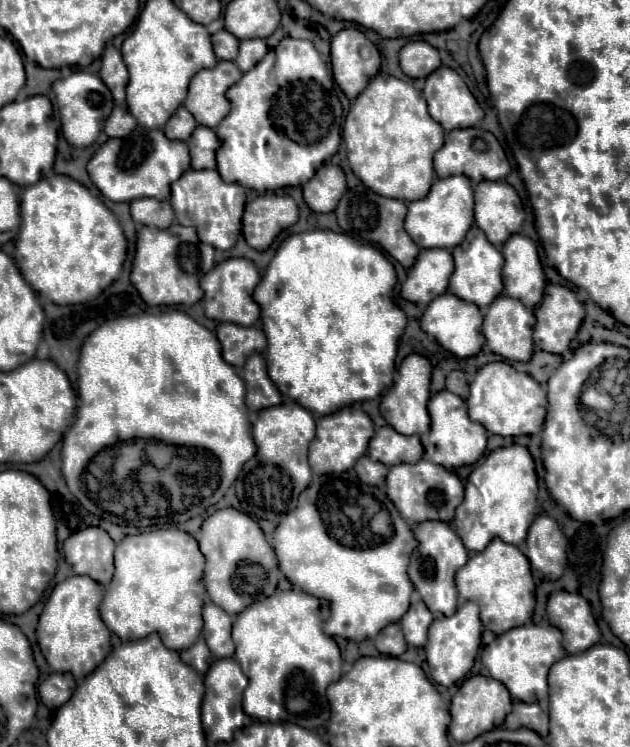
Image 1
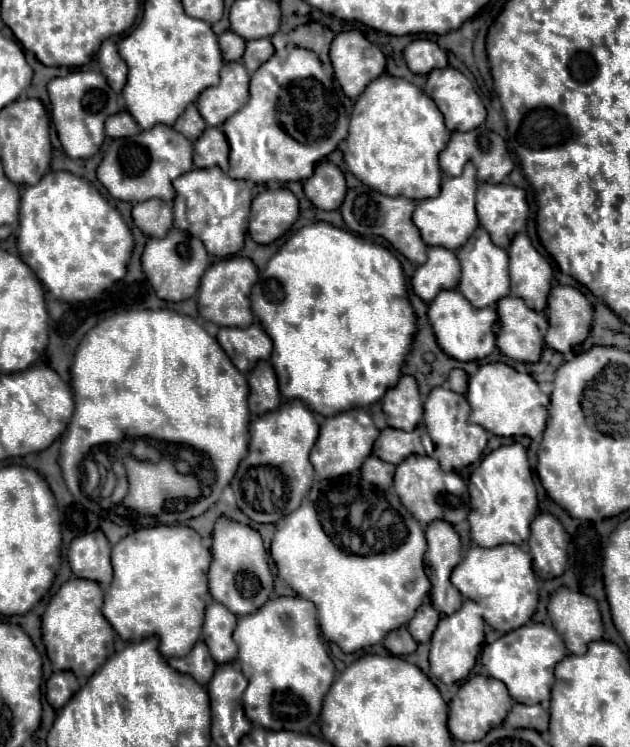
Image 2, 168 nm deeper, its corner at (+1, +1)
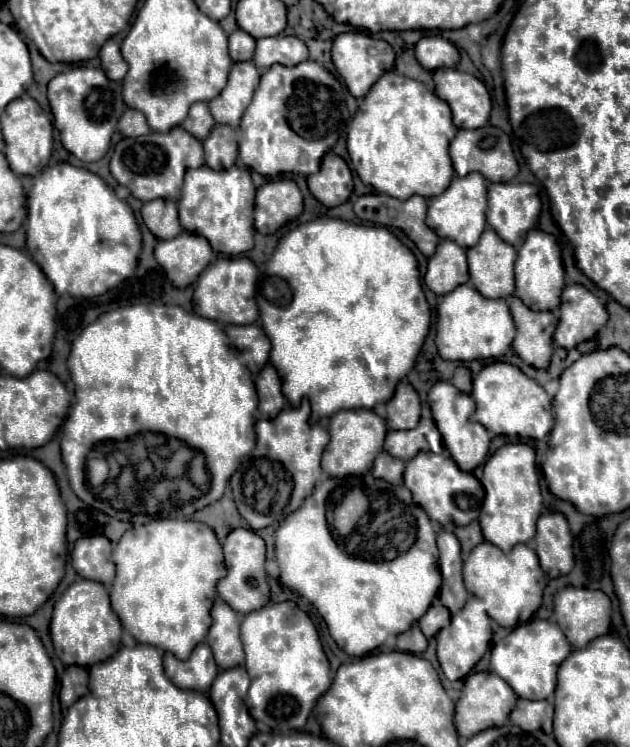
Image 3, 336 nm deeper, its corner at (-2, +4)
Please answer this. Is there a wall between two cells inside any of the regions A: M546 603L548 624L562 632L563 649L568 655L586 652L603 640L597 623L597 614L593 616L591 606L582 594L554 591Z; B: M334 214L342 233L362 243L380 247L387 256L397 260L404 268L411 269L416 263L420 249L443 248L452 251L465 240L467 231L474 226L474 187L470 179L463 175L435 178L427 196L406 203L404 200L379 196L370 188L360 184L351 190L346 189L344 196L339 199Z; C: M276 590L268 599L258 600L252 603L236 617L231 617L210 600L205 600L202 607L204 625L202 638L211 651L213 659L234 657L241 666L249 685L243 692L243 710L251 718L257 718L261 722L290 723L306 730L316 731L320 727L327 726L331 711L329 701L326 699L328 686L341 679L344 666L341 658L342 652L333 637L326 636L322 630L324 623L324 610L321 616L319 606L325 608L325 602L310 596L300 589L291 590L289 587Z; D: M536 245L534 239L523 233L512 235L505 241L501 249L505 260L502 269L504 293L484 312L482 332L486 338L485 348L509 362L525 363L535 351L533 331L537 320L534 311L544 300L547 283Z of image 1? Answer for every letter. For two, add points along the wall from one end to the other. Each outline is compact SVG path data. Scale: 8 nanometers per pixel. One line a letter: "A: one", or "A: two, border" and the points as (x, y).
A: one
B: two, border (408, 203), (403, 220), (404, 230), (420, 248)
C: two, border (235, 618), (231, 628), (234, 656)
D: two, border (503, 294), (518, 299), (533, 311)

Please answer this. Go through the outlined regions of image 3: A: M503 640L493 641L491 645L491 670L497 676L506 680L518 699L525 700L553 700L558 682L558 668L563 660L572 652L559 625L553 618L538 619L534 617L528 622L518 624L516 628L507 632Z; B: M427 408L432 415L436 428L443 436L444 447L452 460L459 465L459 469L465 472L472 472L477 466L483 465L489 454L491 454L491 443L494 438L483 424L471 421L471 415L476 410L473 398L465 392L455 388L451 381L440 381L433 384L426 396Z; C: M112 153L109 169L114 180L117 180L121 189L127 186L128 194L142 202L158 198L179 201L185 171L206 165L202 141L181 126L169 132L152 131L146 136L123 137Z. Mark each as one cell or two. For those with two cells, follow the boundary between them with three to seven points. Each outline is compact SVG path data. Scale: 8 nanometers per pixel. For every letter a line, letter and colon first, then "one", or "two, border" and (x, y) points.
A: one
B: one
C: one

